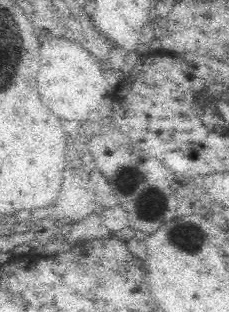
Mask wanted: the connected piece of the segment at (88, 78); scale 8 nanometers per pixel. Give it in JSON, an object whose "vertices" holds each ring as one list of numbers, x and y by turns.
{"vertices":[[68,36,41,44,41,68,37,74,37,82,43,104,61,120,95,120,107,94,107,82,97,60]]}

